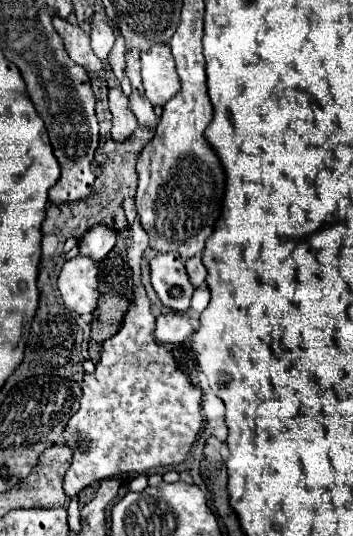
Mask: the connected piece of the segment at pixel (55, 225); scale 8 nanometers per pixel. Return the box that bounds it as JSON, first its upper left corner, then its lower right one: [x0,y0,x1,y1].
[41,78,155,242]

